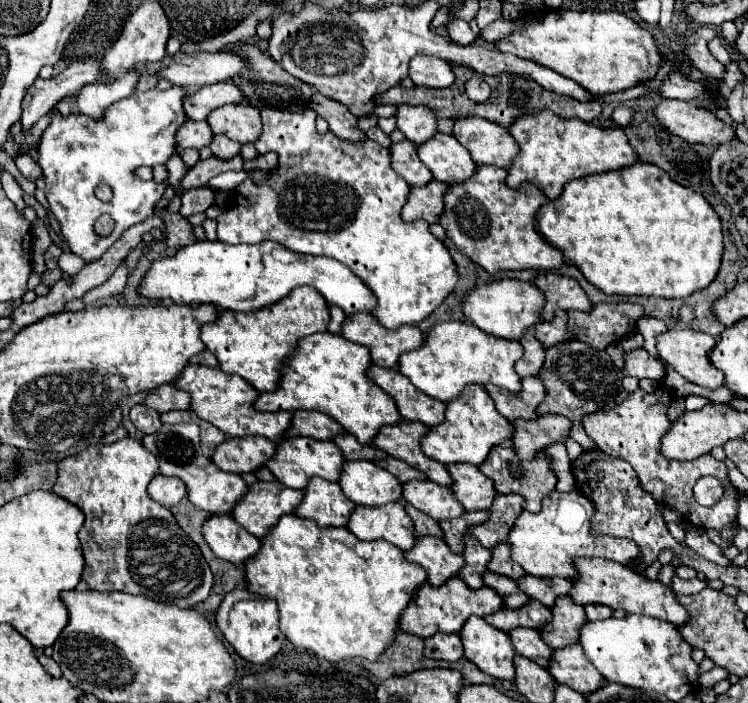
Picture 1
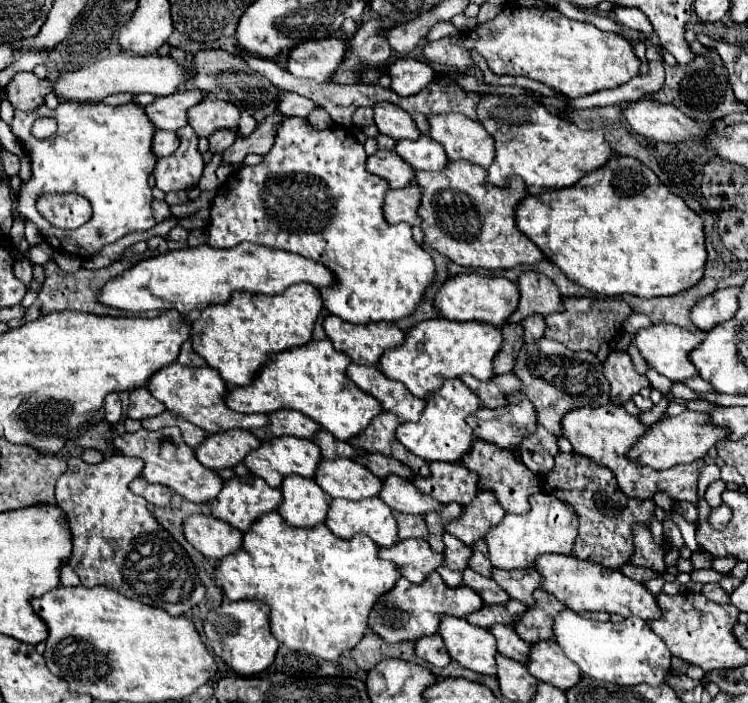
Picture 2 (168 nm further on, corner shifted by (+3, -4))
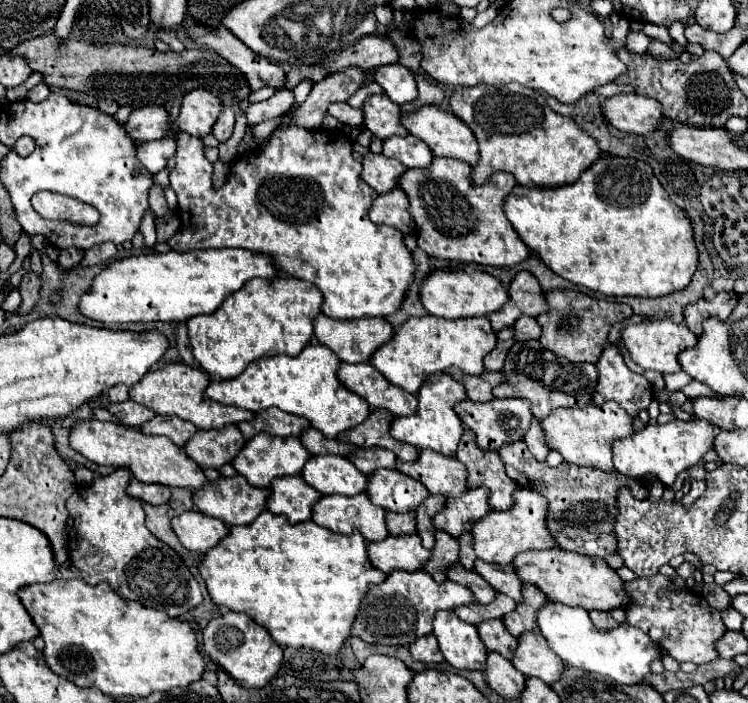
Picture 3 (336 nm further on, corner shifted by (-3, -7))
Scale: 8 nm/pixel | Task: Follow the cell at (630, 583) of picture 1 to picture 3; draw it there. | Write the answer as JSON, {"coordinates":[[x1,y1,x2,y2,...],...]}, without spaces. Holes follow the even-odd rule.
{"coordinates":[[561,548,529,550,515,556,513,566,525,584,537,586,551,600,567,604,567,606,611,612,613,608,625,608,631,602,627,592,623,592,625,582,619,578,619,574,611,566,607,566,605,560,599,560,599,558,581,556,575,552,561,550]]}

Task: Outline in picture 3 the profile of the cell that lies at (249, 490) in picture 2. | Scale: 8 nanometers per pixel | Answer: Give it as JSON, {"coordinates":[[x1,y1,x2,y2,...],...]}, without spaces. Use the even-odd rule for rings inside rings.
{"coordinates":[[237,474,233,478,221,476,219,480,205,484,199,492,193,494,195,506,203,514,207,514,211,518,219,518,229,526,247,526,247,524,251,524,255,520,255,516,259,516,261,512,267,510,267,498,269,498,269,488,251,486,247,482,247,478,241,476,241,474]]}

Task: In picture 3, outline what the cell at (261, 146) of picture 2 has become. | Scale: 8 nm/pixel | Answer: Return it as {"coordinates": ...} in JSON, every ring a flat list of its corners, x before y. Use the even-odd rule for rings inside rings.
{"coordinates":[[347,68,347,72,335,72,335,76,327,76,321,82,315,82,307,100,289,112,277,128,285,126,301,126,301,128,321,128,327,106,333,102,347,102,357,88,371,76,371,72,359,72,359,68]]}

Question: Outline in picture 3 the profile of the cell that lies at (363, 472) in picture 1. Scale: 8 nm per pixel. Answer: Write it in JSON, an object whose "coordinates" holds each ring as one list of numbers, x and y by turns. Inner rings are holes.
{"coordinates":[[311,456,303,468,303,478,307,484,317,488,321,494,343,494,355,496,367,490,369,478,359,472,343,456]]}

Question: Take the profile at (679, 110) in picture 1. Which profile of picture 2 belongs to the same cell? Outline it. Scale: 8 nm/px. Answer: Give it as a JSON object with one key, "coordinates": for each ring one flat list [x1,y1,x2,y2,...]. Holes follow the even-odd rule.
{"coordinates":[[653,99,629,103,623,109,623,115,635,133,653,141,677,143,691,137,705,137,703,127,685,117,677,107]]}

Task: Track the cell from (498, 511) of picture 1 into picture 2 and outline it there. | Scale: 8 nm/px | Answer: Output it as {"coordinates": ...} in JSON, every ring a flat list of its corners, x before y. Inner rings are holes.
{"coordinates":[[479,491,465,507,463,515,445,525,445,531,461,539,465,545,473,545,473,541,483,539,487,529,501,521,501,515,505,515,505,511,497,507,497,497,493,497,489,491]]}

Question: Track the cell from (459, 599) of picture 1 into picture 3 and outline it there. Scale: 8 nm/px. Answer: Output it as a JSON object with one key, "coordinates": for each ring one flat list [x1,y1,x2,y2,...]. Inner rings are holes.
{"coordinates":[[423,570,391,572,383,584,373,586,363,598,353,624,353,636,359,636,369,644,409,646,411,640,433,632,433,618,439,610,455,610,457,606,467,606,471,602,475,602,471,590,451,580,437,584]]}

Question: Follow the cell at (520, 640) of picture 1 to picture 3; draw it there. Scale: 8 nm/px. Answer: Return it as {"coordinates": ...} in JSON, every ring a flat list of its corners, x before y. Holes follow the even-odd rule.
{"coordinates":[[485,620,483,624,477,624,477,630,479,630,481,640,487,646,487,650,499,652,507,660,511,660,511,656,515,656,517,638,507,632,507,628,501,620]]}

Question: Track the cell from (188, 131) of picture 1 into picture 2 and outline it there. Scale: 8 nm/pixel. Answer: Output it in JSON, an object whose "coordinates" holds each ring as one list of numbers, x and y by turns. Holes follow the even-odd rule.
{"coordinates":[[155,131,153,133,153,155,155,157,167,157,177,149,177,135,175,133,165,133,165,131]]}

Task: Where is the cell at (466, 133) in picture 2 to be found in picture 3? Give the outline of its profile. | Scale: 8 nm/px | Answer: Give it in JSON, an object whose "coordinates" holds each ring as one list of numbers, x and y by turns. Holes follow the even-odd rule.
{"coordinates":[[423,106,423,108,403,116,403,126,409,130,409,134,413,134,419,140,423,140,425,144,429,144,429,148,433,150,433,156,463,160,471,166,475,166,479,162,479,148,477,148,479,144,475,144,475,134,453,112,445,112,437,106]]}

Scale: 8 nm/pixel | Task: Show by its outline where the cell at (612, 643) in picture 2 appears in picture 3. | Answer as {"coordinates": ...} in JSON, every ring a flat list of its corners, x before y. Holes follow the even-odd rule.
{"coordinates":[[547,602,537,614,537,624,541,628,541,634,553,648,553,652,565,664,601,676,609,676,617,684,641,684,643,678,651,672,651,662,661,660,665,656,661,648,647,634,639,632,639,628,631,624,619,624,613,630,595,628,587,610,583,608,571,608,565,604]]}

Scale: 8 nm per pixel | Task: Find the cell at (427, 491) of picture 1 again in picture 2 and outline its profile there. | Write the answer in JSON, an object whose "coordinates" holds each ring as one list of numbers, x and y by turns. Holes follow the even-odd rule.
{"coordinates":[[387,475,383,479,383,489,379,493,379,499,385,501,393,511,413,513,413,515,425,515,429,511,437,511,443,507,439,501,433,501,433,497,413,487,409,479,399,475]]}

